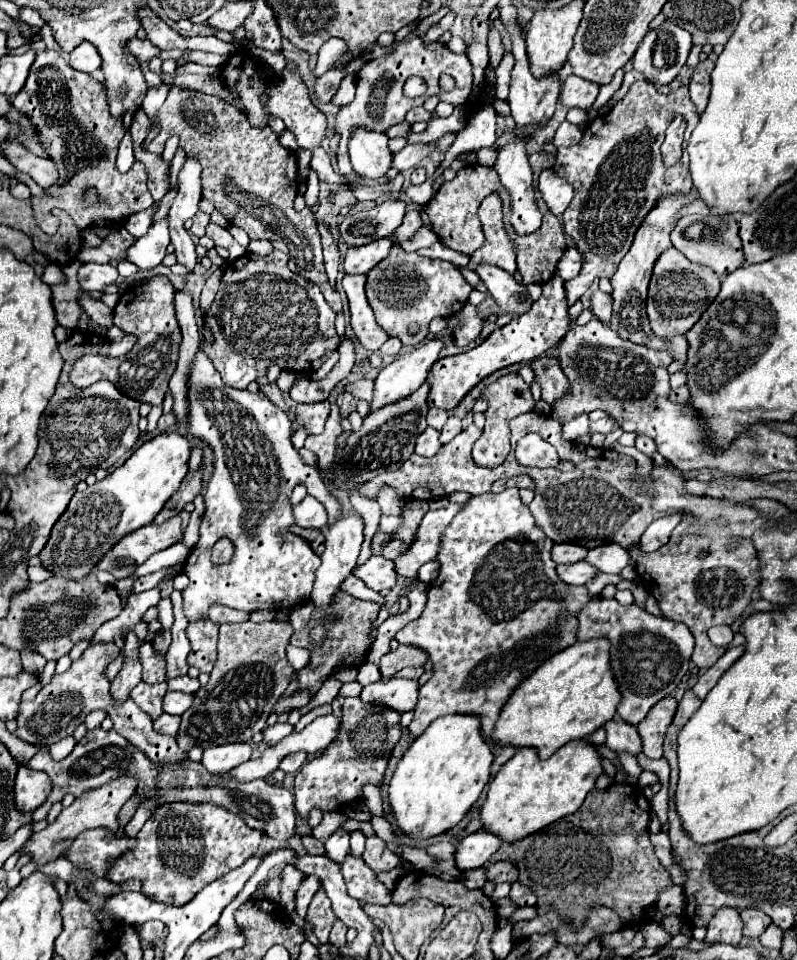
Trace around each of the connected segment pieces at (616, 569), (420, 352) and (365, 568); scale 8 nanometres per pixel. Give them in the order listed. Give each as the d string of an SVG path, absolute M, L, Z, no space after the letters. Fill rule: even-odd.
M605 544L589 550L587 562L599 572L619 574L629 564L629 554L619 544Z
M431 340L411 348L407 354L399 354L389 366L385 366L375 380L369 412L411 396L425 382L427 372L437 362L441 348L441 340Z
M371 556L363 566L353 568L351 574L357 576L367 588L371 588L375 592L393 588L397 584L397 574L395 574L393 562L383 556Z

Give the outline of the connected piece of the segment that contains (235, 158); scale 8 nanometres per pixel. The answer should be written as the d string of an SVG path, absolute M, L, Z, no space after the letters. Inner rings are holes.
M173 86L165 104L155 114L161 132L157 138L143 142L149 152L163 154L165 140L171 134L179 136L179 146L191 156L199 158L203 166L203 196L215 204L217 210L235 226L243 228L251 240L265 232L269 226L277 226L275 234L287 238L289 246L289 270L313 280L333 312L341 312L341 298L337 290L331 290L321 256L321 238L317 224L309 210L297 212L293 200L297 196L297 158L295 152L283 148L277 134L271 128L255 128L247 116L235 106L217 96L209 96L199 90Z

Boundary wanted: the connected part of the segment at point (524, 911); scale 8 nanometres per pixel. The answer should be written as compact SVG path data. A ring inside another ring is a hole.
M521 908L521 910L515 910L511 914L511 924L517 924L517 922L525 922L525 920L533 920L537 914L537 908Z

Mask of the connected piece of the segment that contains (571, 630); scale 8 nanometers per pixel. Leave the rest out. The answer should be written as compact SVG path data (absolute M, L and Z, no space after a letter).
M507 488L501 494L487 492L487 494L481 494L481 496L473 496L465 504L465 508L453 518L453 522L449 524L449 528L445 528L445 532L441 534L441 552L437 554L437 560L439 560L441 568L439 568L439 576L429 584L427 606L425 606L423 614L417 620L409 622L401 632L395 634L397 642L401 642L401 644L415 644L415 646L427 650L429 652L429 658L433 662L433 670L435 670L433 678L419 690L419 702L415 706L415 718L413 718L413 722L407 728L413 738L421 736L425 732L425 728L433 720L437 720L441 716L447 716L447 714L473 714L473 716L479 716L481 718L481 732L483 732L483 736L485 738L491 738L493 724L497 722L499 712L501 712L501 706L507 702L507 698L513 692L513 688L527 674L531 674L541 662L545 662L547 658L551 658L559 650L565 650L567 646L575 644L575 640L577 640L577 612L587 604L589 592L583 586L569 586L569 584L565 584L565 582L559 580L559 576L555 572L555 566L557 564L551 560L551 554L549 554L551 552L551 546L553 546L553 542L549 538L545 538L545 534L543 534L541 528L535 526L535 520L529 514L529 508L521 502L517 488Z

